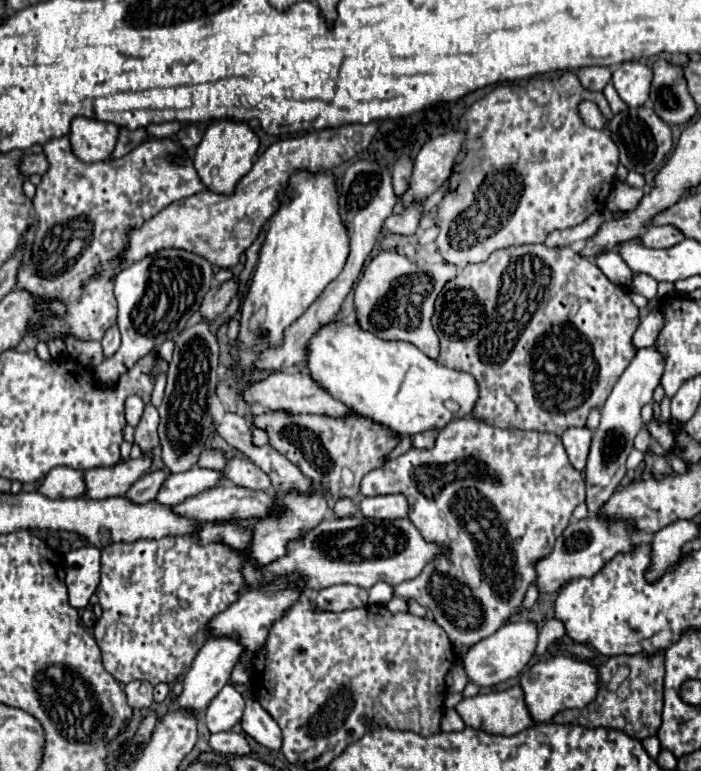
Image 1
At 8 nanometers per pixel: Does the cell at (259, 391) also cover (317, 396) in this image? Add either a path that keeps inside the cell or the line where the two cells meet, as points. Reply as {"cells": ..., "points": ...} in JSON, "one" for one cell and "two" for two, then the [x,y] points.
{"cells":"one","points":[[312,403]]}

